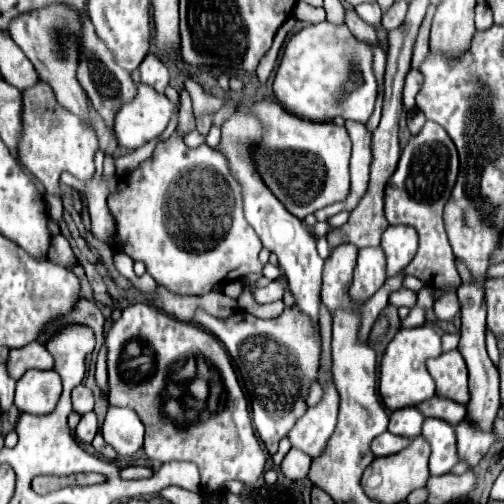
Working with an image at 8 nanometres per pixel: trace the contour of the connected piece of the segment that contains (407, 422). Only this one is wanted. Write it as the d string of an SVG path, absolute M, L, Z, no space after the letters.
M400 408L390 414L388 432L406 436L406 438L416 438L416 436L420 436L422 422L424 422L424 416L420 412L416 412L416 408Z

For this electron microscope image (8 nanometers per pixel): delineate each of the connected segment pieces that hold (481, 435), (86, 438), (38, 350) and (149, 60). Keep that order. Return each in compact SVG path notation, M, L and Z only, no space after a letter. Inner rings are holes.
M462 420L456 426L456 438L458 438L460 462L466 462L470 468L474 468L488 452L488 448L496 442L494 432L480 432L468 420Z
M88 412L82 416L80 424L76 426L76 438L84 444L90 444L94 440L98 432L98 420L96 420L96 414L94 412Z
M32 340L32 344L26 344L24 348L12 348L6 362L8 374L14 380L18 380L30 368L52 370L52 366L54 366L54 358L38 340Z
M148 54L144 62L140 64L140 78L152 86L156 92L164 94L168 82L170 82L170 72L164 66L164 62L156 54Z

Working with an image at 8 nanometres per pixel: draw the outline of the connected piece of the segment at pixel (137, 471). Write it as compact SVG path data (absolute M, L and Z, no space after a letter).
M128 466L120 472L122 478L150 478L152 476L152 470L146 468L146 466Z

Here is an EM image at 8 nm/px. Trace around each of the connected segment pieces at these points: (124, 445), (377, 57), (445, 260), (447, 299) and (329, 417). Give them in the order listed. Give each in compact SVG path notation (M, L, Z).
M110 406L102 424L102 434L118 456L132 456L142 448L144 424L134 410Z
M372 44L372 52L374 52L374 76L376 76L376 82L382 84L384 68L386 68L386 54L378 44Z
M426 122L420 134L412 136L402 150L398 170L388 178L386 190L384 190L384 216L388 224L408 224L414 226L418 232L419 245L414 260L400 272L400 276L392 276L386 280L386 284L364 304L362 312L362 326L360 326L360 336L362 340L368 340L370 328L376 322L380 310L388 304L388 296L394 290L402 288L402 278L412 274L426 282L430 288L442 288L446 284L460 284L458 270L454 266L454 254L448 244L448 236L444 230L444 220L442 220L442 210L444 204L450 198L450 190L456 182L458 176L458 152L452 142L452 138L446 134L446 130L436 124L436 122Z
M455 292L442 295L434 302L433 310L438 320L452 321L460 312L460 304Z
M334 384L324 386L324 398L318 406L308 408L308 412L296 422L296 426L288 432L288 440L292 448L298 448L312 458L320 456L326 440L332 436L336 428L338 416L338 392Z

